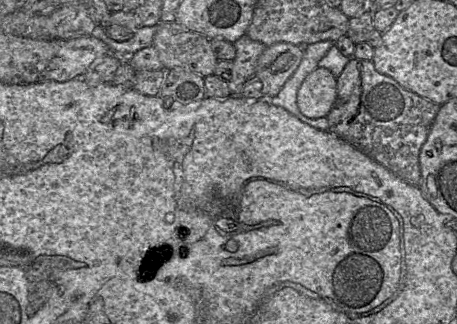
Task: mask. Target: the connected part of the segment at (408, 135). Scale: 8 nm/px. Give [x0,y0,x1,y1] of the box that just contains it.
[326,57,440,186]

